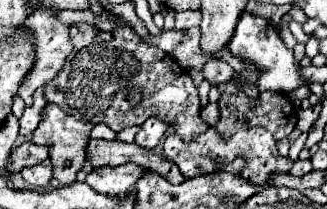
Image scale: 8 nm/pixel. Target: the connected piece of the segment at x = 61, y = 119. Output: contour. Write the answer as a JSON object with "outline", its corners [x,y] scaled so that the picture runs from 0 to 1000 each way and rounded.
{"outline":[[[141,498],[135,545],[141,545],[135,574],[110,612],[110,632],[98,641],[98,679],[104,689],[135,689],[135,699],[153,708],[153,766],[159,766],[159,804],[165,804],[165,852],[183,871],[183,890],[214,890],[232,861],[232,823],[257,785],[257,708],[263,708],[263,679],[275,660],[275,622],[287,603],[275,584],[232,574],[226,555],[190,536],[165,498]]]}

